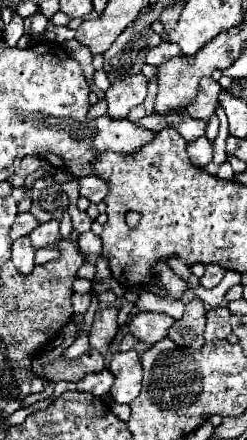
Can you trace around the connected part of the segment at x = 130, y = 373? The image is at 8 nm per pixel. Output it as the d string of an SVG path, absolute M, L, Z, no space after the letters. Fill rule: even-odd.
M136 351L114 353L108 369L114 375L114 385L110 389L116 403L132 403L142 389L142 363Z

